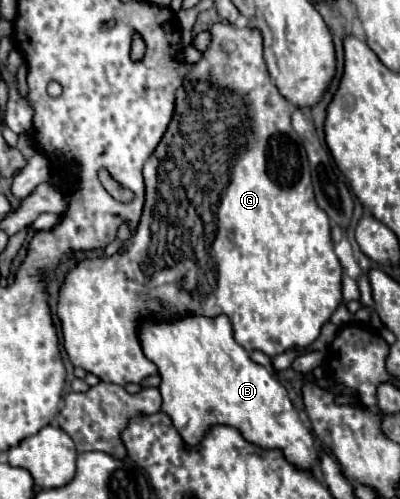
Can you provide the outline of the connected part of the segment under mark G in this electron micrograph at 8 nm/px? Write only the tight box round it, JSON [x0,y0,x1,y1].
[57,23,341,385]

